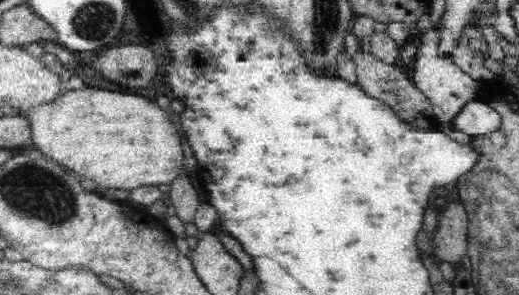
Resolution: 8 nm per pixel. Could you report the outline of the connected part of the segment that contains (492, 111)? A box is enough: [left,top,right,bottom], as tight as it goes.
[453,99,501,137]

